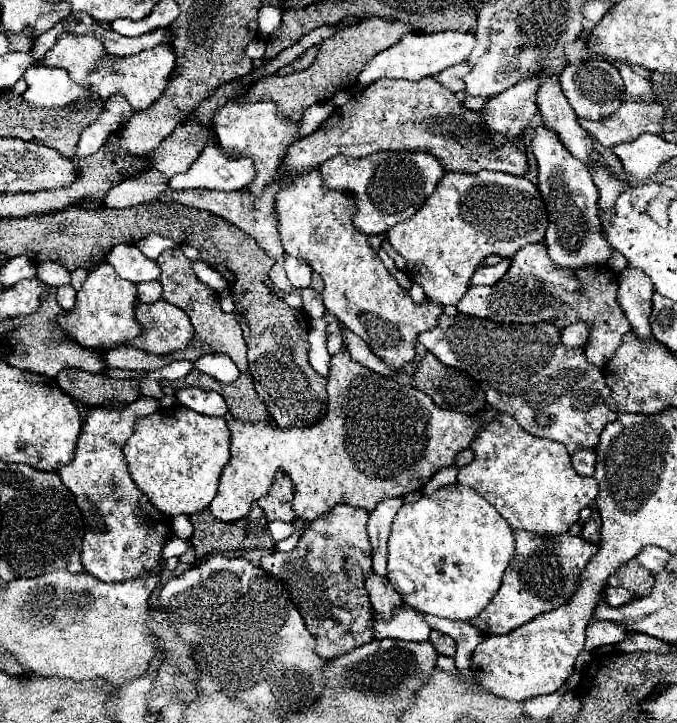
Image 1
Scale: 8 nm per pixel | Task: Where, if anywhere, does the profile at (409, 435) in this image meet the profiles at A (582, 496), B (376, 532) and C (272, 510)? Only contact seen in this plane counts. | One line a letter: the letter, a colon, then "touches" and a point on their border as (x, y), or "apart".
A: touches (482, 428)
B: touches (384, 499)
C: touches (292, 485)

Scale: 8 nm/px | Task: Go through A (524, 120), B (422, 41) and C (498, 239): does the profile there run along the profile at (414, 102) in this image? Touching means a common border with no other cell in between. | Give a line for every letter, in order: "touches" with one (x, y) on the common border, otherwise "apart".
A: touches (507, 138)
B: touches (397, 78)
C: touches (486, 169)

